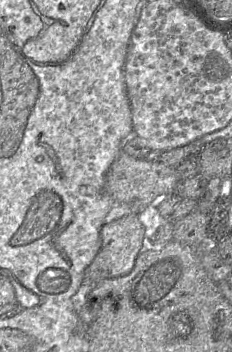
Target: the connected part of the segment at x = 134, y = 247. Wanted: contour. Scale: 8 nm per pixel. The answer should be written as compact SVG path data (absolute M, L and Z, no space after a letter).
M129 213L101 228L101 248L84 272L83 290L90 290L105 279L127 275L134 267L139 253L144 248L144 227L137 213Z

